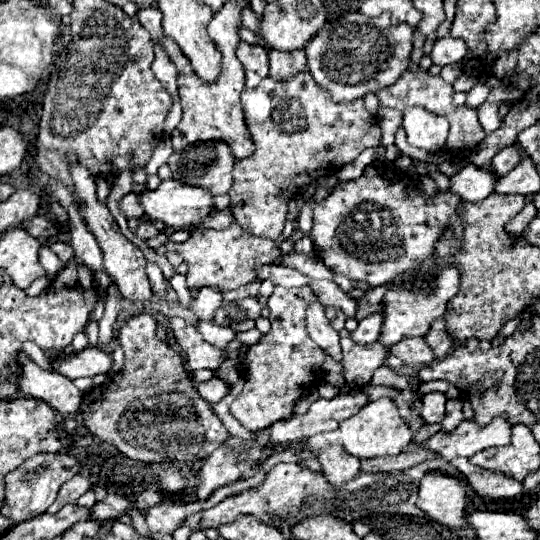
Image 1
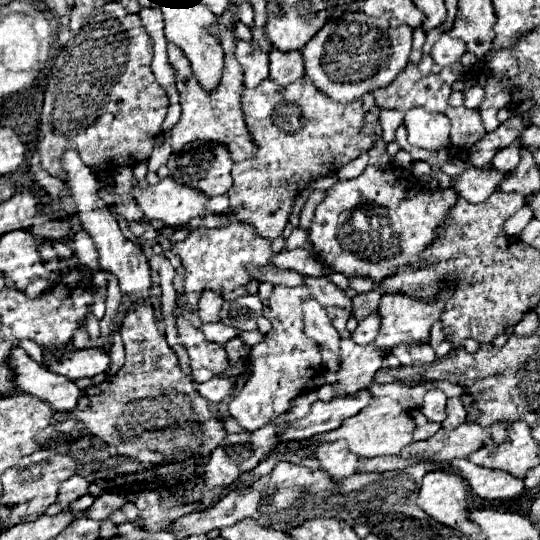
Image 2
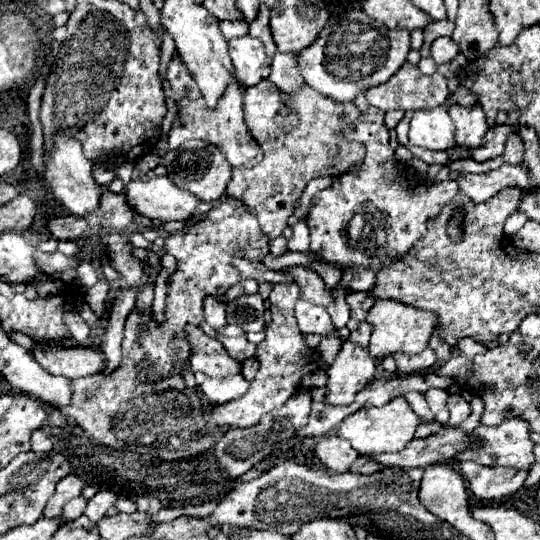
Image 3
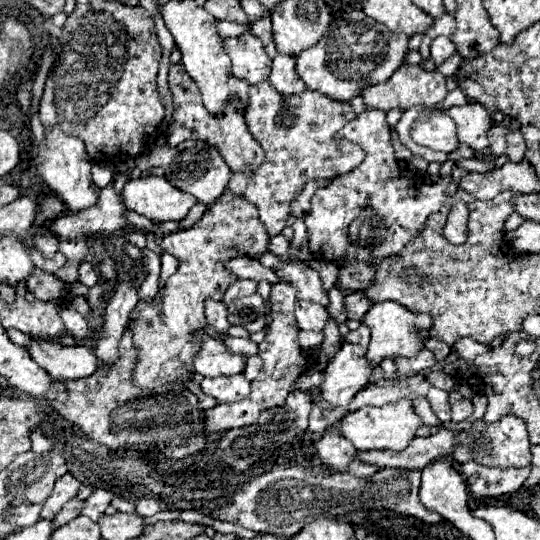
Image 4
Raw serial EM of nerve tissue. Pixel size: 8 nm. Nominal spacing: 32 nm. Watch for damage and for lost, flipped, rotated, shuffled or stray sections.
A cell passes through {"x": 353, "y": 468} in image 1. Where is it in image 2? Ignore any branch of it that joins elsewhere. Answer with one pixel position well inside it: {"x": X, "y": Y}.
{"x": 336, "y": 460}

